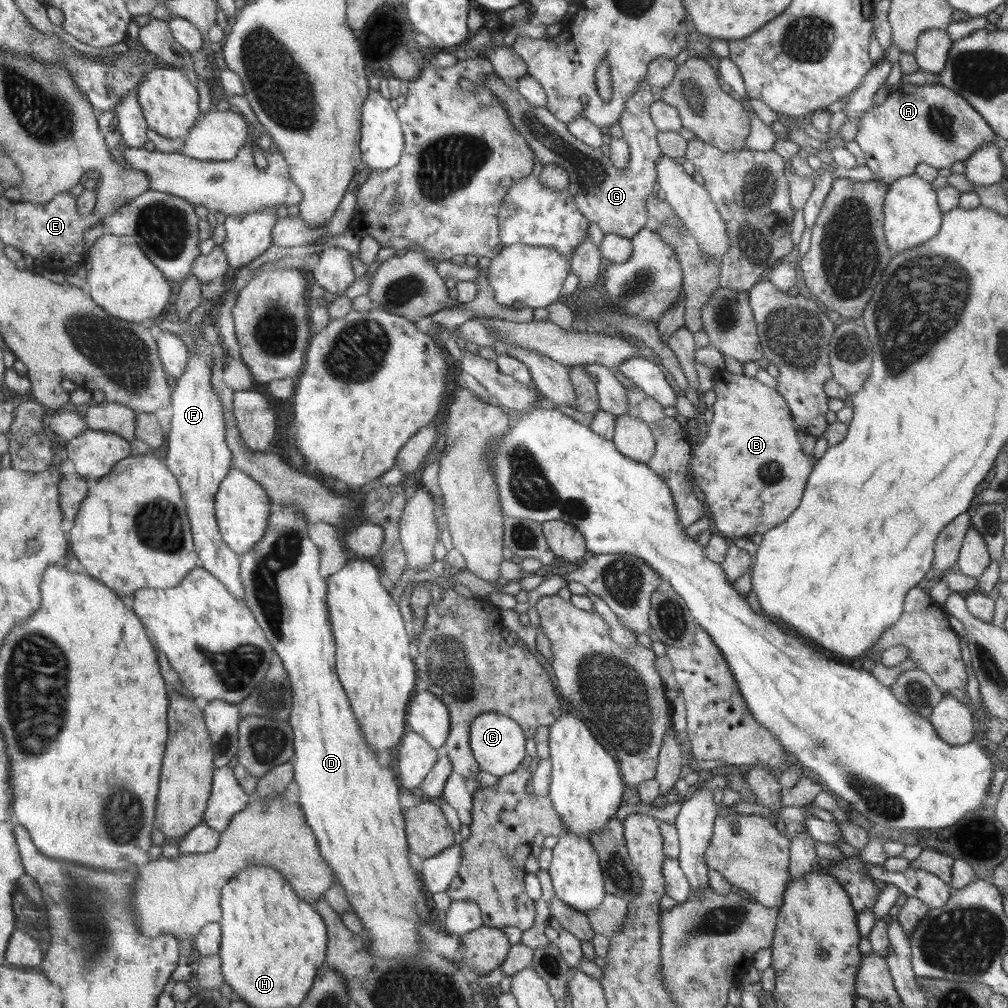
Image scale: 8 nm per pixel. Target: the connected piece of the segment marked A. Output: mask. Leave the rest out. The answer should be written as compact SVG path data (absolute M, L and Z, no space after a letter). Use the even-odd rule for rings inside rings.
M908 80L897 90L890 91L884 102L864 112L854 141L862 148L866 166L873 171L874 178L891 185L903 176L914 174L917 164L926 163L937 169L950 168L954 162L964 162L982 146L999 144L1002 138L993 132L983 115L957 92L940 83L916 85Z

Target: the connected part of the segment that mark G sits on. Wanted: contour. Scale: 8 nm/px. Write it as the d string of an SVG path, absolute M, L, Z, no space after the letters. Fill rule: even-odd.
M488 76L486 87L495 98L505 104L506 114L518 134L524 137L535 158L543 165L557 164L569 174L569 187L578 210L590 221L596 222L607 235L614 233L631 239L644 228L650 217L647 211L647 198L655 194L657 168L655 162L661 159L662 149L657 142L657 128L651 119L650 105L655 101L648 80L642 80L637 91L625 102L619 118L624 135L622 141L628 147L629 161L625 168L614 166L606 148L594 149L576 139L569 128L558 120L546 107L530 104L516 88L514 82L504 81L496 76Z

